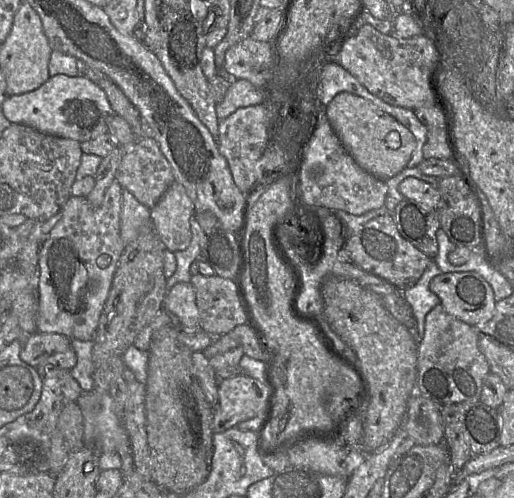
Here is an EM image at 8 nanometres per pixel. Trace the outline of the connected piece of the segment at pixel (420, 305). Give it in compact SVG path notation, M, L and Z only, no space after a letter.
M432 259L417 283L403 291L403 295L412 308L416 319L417 332L420 341L424 335L425 317L436 305L441 304L439 297L429 288L430 281L442 273L436 262Z

